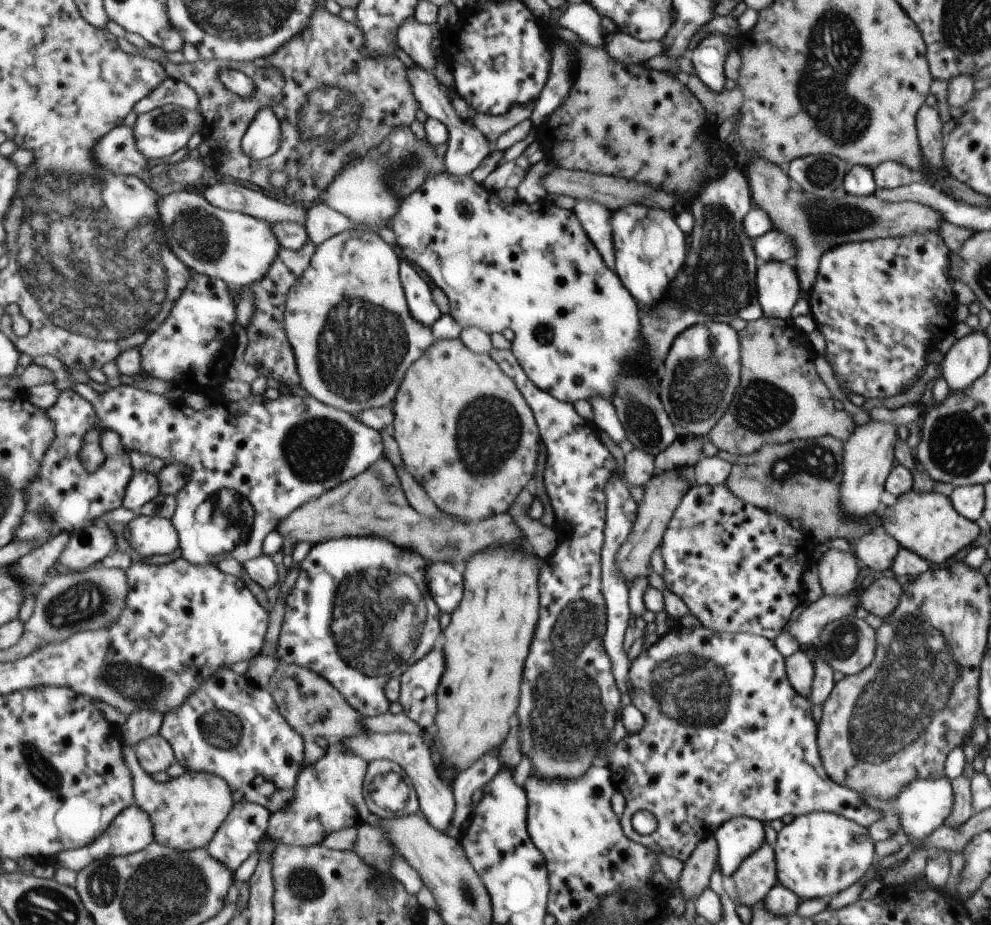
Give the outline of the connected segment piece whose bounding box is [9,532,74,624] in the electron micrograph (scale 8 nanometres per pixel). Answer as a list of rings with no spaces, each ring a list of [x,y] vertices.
[[[60,532],[56,538],[43,543],[36,552],[32,552],[30,556],[25,556],[18,564],[9,566],[12,568],[12,572],[16,572],[16,576],[20,576],[20,580],[28,580],[28,588],[31,589],[29,594],[32,596],[29,597],[20,616],[24,624],[28,624],[32,620],[36,610],[34,604],[39,592],[50,578],[48,572],[54,566],[58,567],[60,558],[64,556],[66,546],[72,542],[72,536],[74,536],[72,532]]]

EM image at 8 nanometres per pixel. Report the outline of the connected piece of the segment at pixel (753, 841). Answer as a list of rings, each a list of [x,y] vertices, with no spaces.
[[[738,816],[728,820],[714,833],[719,866],[724,876],[732,876],[740,864],[764,844],[764,826],[759,820]]]

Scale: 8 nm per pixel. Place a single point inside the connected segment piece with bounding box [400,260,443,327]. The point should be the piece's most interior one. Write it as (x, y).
(423, 308)

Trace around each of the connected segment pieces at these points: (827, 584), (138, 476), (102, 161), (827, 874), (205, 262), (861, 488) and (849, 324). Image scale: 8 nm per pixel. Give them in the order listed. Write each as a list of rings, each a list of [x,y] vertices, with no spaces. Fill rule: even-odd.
[[[830,548],[817,562],[819,580],[824,595],[846,596],[856,588],[858,564],[849,551]]]
[[[136,472],[128,487],[127,499],[124,507],[139,512],[142,506],[152,502],[160,493],[161,479],[159,474],[154,472]]]
[[[122,125],[100,140],[96,162],[120,176],[140,178],[151,160],[139,149],[135,128]]]
[[[816,811],[808,813],[807,815],[800,815],[794,817],[793,820],[784,825],[783,828],[777,832],[776,846],[774,846],[775,856],[776,856],[776,868],[777,868],[777,878],[778,883],[790,890],[794,891],[794,894],[798,894],[801,900],[810,900],[810,899],[820,899],[820,898],[830,898],[834,894],[837,894],[839,891],[846,890],[848,886],[852,886],[854,882],[858,882],[866,872],[868,868],[872,866],[874,862],[874,844],[872,844],[872,838],[868,836],[868,830],[866,830],[866,838],[864,838],[864,826],[856,824],[856,821],[848,820],[848,817],[842,816],[839,813]]]
[[[173,188],[167,191],[160,200],[160,214],[170,248],[192,271],[225,280],[236,290],[264,280],[283,251],[274,224],[244,212],[221,209],[213,205],[202,190]]]
[[[870,420],[867,424],[856,425],[856,430],[852,432],[848,440],[844,442],[843,447],[843,486],[841,493],[843,498],[844,512],[848,512],[848,516],[856,518],[856,520],[866,520],[874,514],[878,514],[880,510],[880,494],[884,492],[884,482],[890,478],[890,470],[894,470],[894,442],[896,442],[896,430],[892,423]]]
[[[928,232],[928,234],[916,234],[916,236],[848,241],[824,254],[824,264],[819,264],[820,280],[815,282],[816,288],[812,287],[810,289],[807,301],[810,305],[810,315],[817,323],[817,328],[822,332],[826,340],[829,364],[835,372],[840,388],[842,388],[846,395],[860,394],[860,396],[864,396],[869,401],[874,398],[896,396],[896,394],[902,394],[907,391],[924,374],[926,356],[928,356],[928,350],[933,350],[932,344],[938,344],[957,325],[956,307],[958,302],[952,287],[952,278],[948,274],[948,270],[950,270],[950,251],[942,239],[936,232]]]

